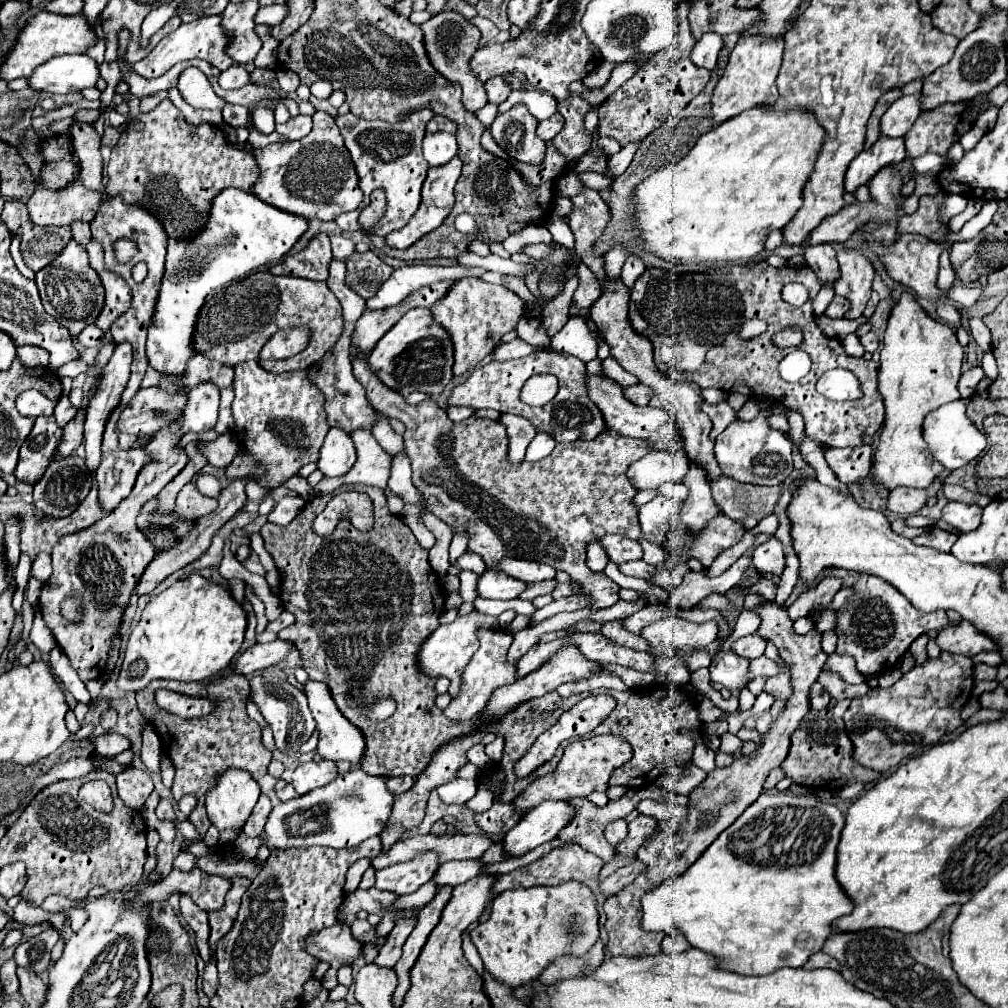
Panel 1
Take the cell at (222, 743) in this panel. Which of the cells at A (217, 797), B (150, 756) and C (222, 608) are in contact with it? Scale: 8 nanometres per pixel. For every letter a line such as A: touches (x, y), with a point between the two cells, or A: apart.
A: touches (214, 783)
B: touches (157, 734)
C: touches (167, 679)

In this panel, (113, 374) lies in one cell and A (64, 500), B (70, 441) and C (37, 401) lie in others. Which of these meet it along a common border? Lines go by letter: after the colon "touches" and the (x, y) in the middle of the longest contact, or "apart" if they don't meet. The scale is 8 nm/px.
A: touches (87, 467)
B: touches (83, 423)
C: apart

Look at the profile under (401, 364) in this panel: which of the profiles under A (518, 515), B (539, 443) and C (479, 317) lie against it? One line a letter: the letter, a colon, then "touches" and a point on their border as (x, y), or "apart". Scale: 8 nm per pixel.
A: touches (381, 380)
B: apart
C: touches (449, 336)

